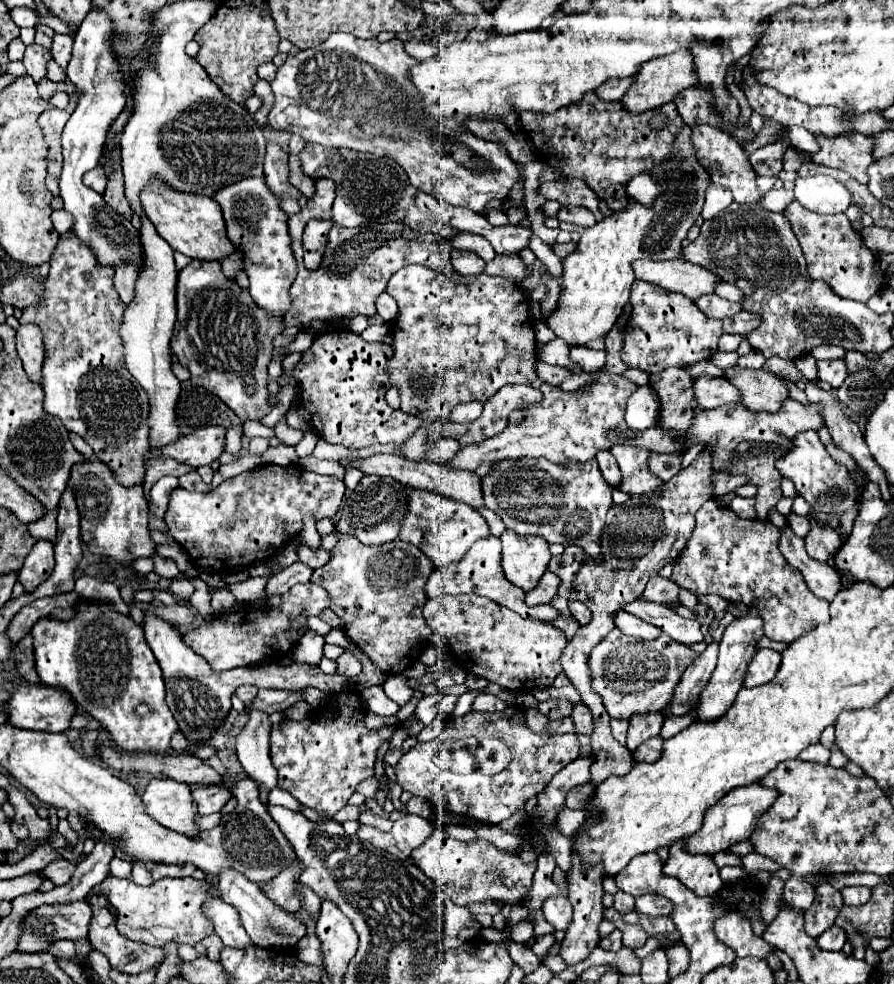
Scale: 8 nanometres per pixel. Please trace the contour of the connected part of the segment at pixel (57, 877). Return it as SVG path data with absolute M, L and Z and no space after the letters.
M59 859L59 861L53 861L53 863L49 863L43 871L41 871L41 875L45 875L47 879L51 879L55 885L65 885L65 883L69 883L71 881L71 877L73 877L73 873L75 873L75 863L71 863L71 861L67 861L67 859Z

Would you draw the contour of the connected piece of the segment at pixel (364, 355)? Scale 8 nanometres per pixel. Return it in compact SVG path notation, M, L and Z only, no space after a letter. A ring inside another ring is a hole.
M333 329L313 339L293 377L299 385L303 405L313 413L311 425L327 443L341 443L345 447L403 443L403 439L423 425L421 419L391 409L385 403L385 391L389 389L387 359L391 355L391 345L367 343L361 335L347 329Z

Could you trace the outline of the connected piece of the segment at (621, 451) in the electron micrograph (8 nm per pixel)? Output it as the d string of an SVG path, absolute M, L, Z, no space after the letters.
M613 445L611 453L617 459L619 469L623 473L619 485L623 493L629 493L633 497L643 497L643 495L653 497L661 491L665 481L657 479L649 471L649 453L645 449L633 445Z

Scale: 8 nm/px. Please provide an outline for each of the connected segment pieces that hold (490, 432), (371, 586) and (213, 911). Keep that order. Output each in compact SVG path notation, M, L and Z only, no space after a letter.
M505 385L493 399L485 401L485 409L481 417L477 417L471 423L433 423L429 427L429 433L435 437L435 441L443 437L453 437L461 445L469 445L475 441L489 439L497 433L501 433L507 425L507 417L513 409L521 409L527 403L541 401L541 391L531 385Z
M339 535L339 541L331 551L329 563L323 565L321 569L315 569L311 575L311 581L315 585L321 585L333 597L331 609L343 619L345 633L371 657L371 661L383 673L389 675L389 673L403 673L405 669L415 665L423 649L429 645L431 629L425 623L421 609L427 603L425 583L429 581L431 573L433 573L431 559L427 559L411 543L395 539L393 543L385 543L381 547L367 547L367 545L361 545L357 537Z
M211 895L203 903L203 911L213 921L215 933L221 937L223 945L235 947L235 949L245 949L251 945L251 939L241 925L239 913L231 905L227 905L221 897Z

